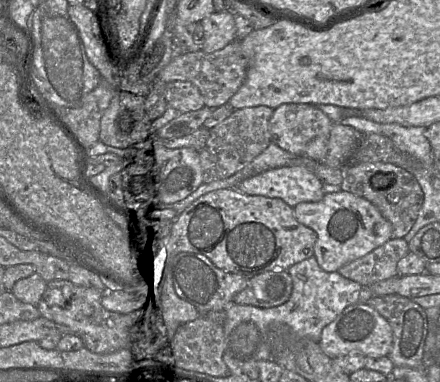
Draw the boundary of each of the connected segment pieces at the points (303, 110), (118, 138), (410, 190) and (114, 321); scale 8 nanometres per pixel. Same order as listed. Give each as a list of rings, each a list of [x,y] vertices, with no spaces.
[[[282,104],[270,119],[271,142],[295,156],[303,156],[307,144],[320,135],[329,135],[333,125],[315,105]]]
[[[114,92],[100,120],[99,141],[119,149],[131,147],[152,137],[155,120],[146,109],[146,97]]]
[[[348,163],[343,168],[341,189],[375,205],[393,228],[393,238],[403,238],[412,228],[423,204],[422,189],[412,173],[391,163]]]
[[[53,280],[47,283],[37,305],[41,316],[68,328],[79,336],[83,346],[91,352],[106,354],[123,348],[126,321],[116,312],[106,310],[101,304],[101,290],[78,286],[69,280]]]

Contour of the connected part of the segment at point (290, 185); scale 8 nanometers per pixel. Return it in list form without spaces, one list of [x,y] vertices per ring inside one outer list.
[[[293,165],[269,169],[243,180],[238,190],[247,195],[279,198],[291,207],[323,199],[323,182],[307,167]]]

